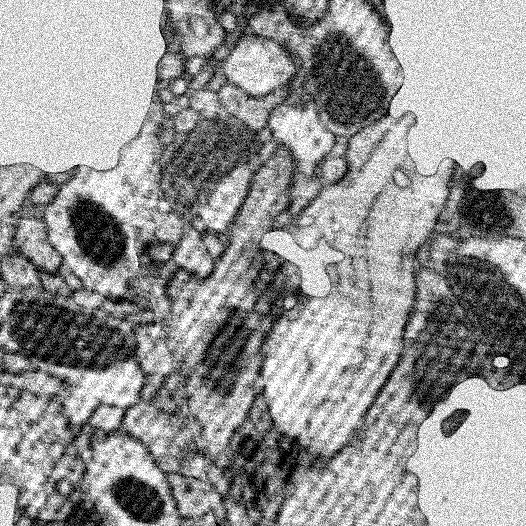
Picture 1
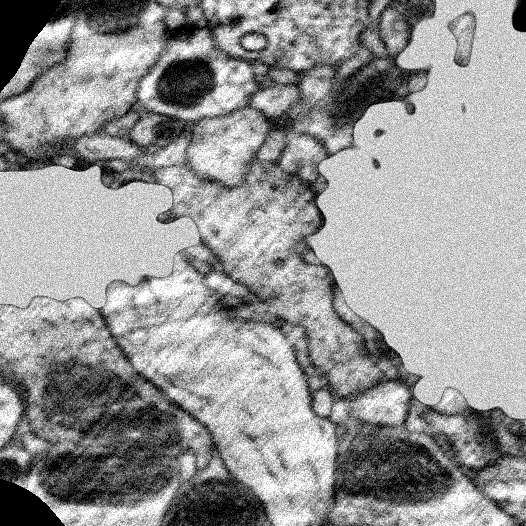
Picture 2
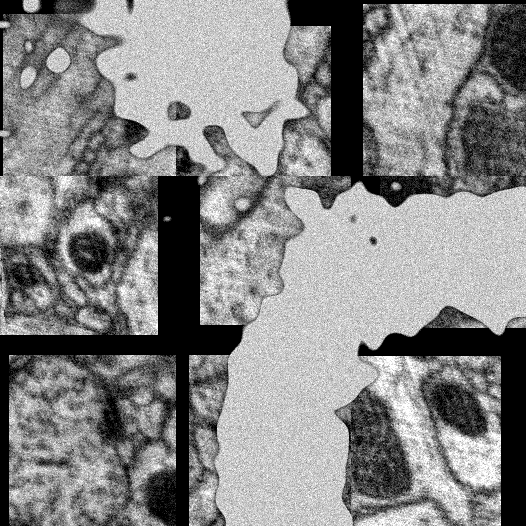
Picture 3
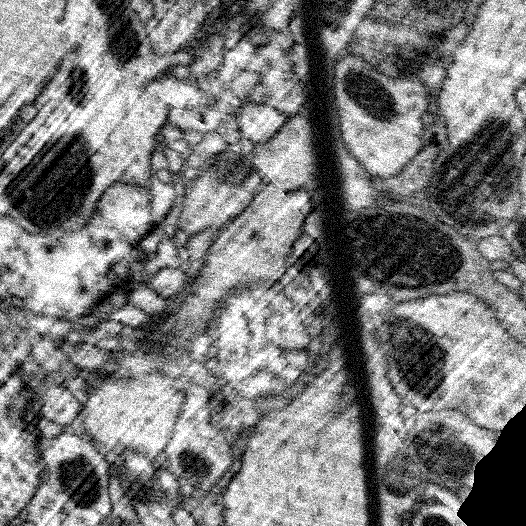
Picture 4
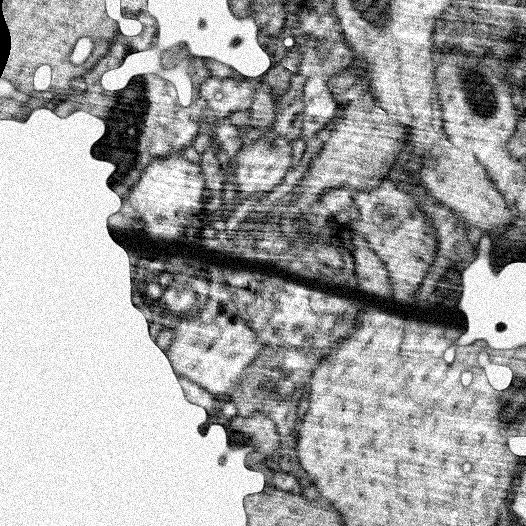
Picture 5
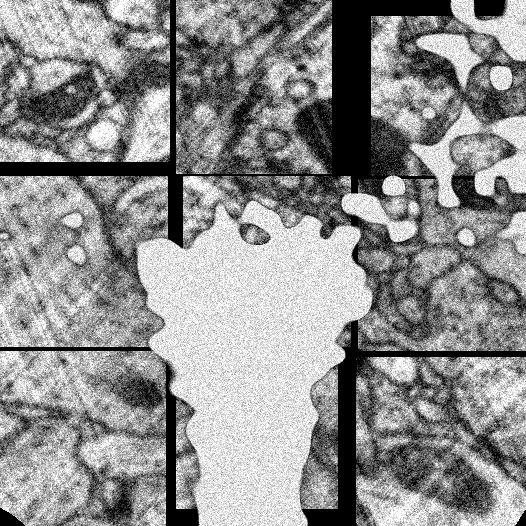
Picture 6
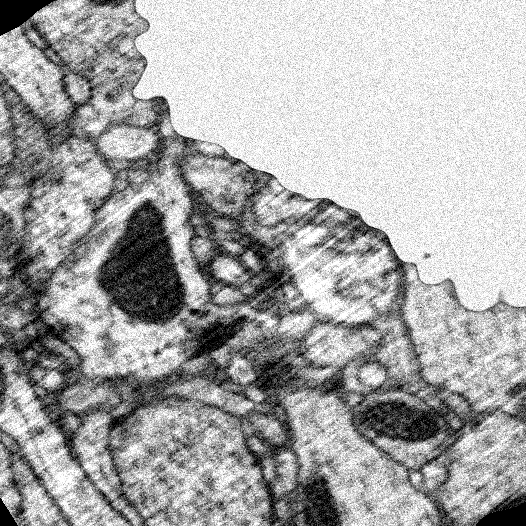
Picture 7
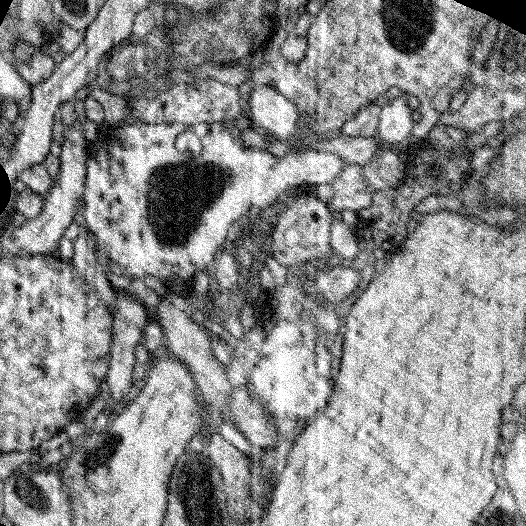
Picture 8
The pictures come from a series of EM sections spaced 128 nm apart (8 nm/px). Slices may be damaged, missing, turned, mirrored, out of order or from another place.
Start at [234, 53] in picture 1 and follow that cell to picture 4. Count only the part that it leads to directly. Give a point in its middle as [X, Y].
[172, 94]

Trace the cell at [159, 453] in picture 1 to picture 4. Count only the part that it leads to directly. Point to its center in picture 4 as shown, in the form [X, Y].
[136, 415]

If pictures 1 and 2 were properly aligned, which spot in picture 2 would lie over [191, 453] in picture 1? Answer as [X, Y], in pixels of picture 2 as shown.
[197, 146]

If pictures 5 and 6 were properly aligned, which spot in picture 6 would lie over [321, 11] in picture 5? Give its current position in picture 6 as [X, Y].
[423, 413]

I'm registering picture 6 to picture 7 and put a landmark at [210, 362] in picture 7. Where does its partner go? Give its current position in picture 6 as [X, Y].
[240, 89]

